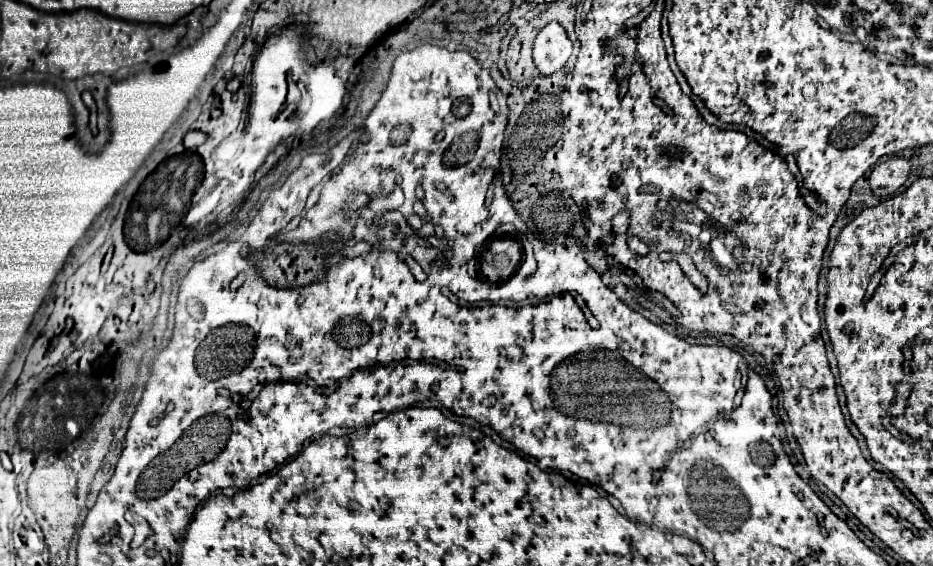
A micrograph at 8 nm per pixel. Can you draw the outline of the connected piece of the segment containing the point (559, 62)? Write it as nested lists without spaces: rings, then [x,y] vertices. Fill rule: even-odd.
[[[558,22],[546,24],[534,40],[534,64],[542,74],[558,72],[572,54],[572,42]]]

